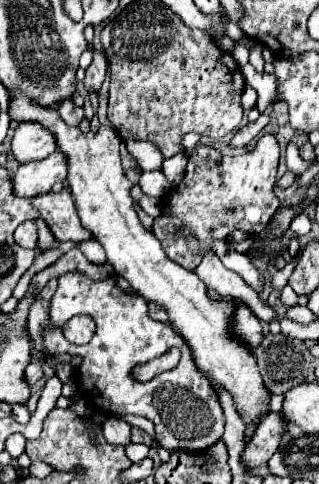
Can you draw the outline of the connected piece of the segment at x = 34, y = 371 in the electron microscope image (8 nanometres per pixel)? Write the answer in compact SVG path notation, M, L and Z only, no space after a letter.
M33 361L29 367L27 367L27 381L29 381L29 385L35 385L45 373L43 373L43 365L41 363L37 363L37 361Z

